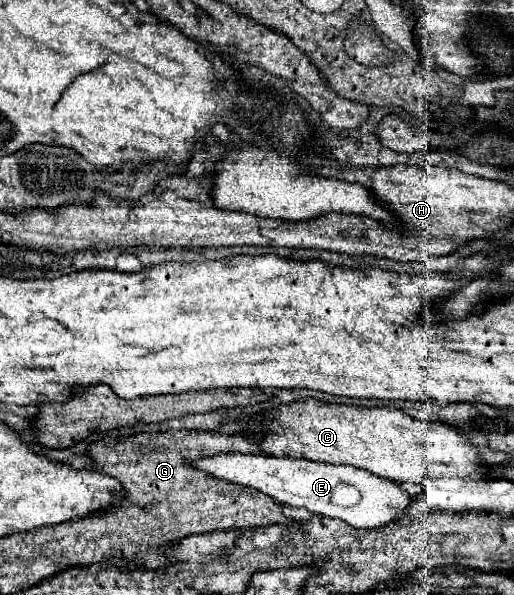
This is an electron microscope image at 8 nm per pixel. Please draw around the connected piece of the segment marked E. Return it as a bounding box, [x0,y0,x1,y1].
[190,453,410,529]

